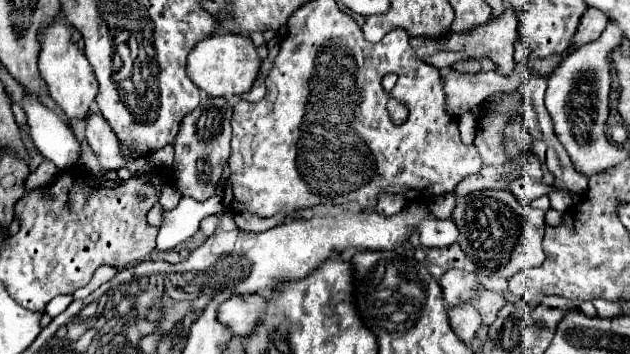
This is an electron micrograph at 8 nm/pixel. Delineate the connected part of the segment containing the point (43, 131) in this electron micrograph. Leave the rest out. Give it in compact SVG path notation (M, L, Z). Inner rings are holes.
M24 95L22 109L30 127L30 137L36 149L52 161L56 167L66 169L78 161L82 153L78 139L74 137L70 125L62 121L52 109L48 109L38 97Z

